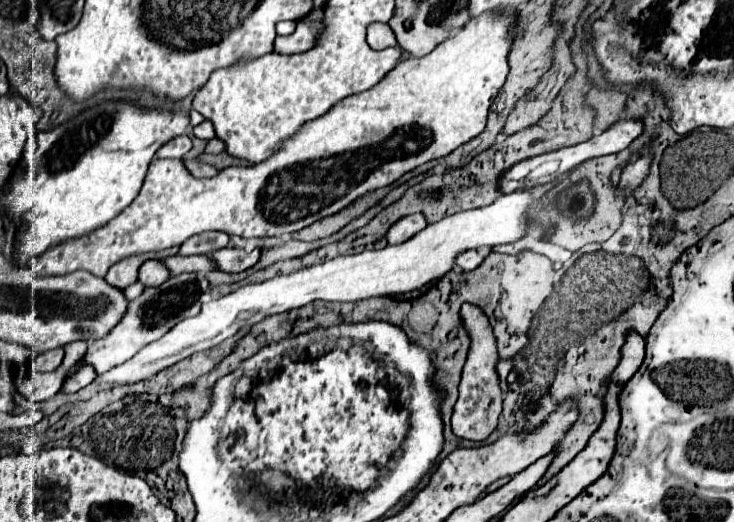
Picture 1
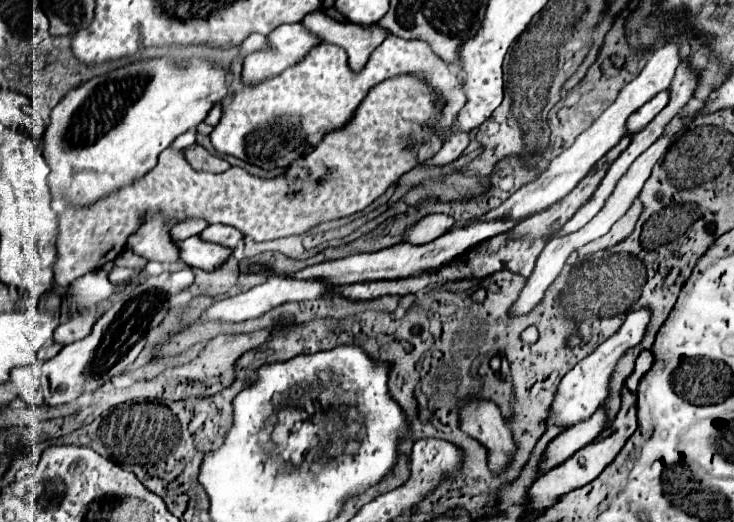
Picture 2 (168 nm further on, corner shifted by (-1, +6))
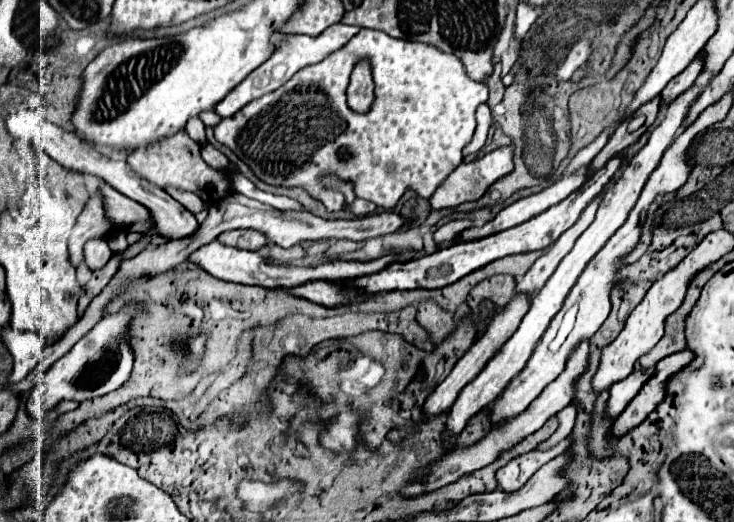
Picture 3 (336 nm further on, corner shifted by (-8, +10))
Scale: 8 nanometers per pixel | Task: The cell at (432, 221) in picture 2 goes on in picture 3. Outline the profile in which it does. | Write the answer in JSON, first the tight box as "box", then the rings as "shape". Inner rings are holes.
{"box":[434,220,474,244],"shape":[[[450,220],[434,232],[434,240],[436,240],[436,244],[442,244],[446,240],[452,240],[458,232],[462,232],[464,228],[470,228],[470,226],[474,226],[472,220]]]}

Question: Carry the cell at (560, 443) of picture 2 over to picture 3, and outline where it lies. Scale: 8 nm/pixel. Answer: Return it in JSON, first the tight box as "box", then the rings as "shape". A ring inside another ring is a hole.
{"box":[606,372,652,420],"shape":[[[632,372],[626,380],[620,380],[618,384],[614,384],[614,388],[610,388],[610,398],[606,402],[608,420],[616,420],[624,412],[628,402],[638,394],[638,390],[650,378],[650,374],[652,372]]]}

